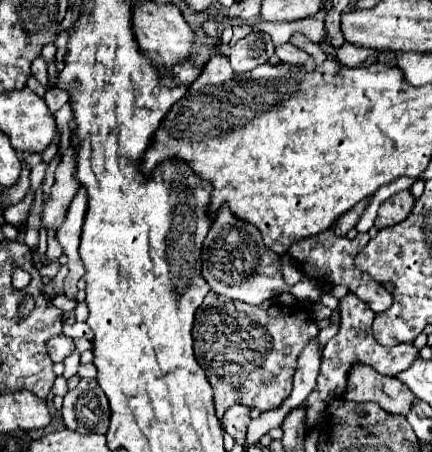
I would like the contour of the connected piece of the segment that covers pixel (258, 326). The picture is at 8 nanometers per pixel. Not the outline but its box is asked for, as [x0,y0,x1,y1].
[192,291,318,417]

